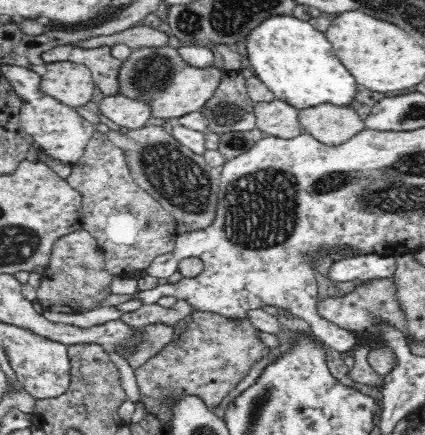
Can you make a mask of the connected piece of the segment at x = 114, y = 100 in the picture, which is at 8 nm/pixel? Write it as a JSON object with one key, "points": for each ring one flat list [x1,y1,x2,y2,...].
{"points":[[124,94,105,96,99,102,102,113,121,128,138,129,152,117,152,106,146,100,132,99]]}

